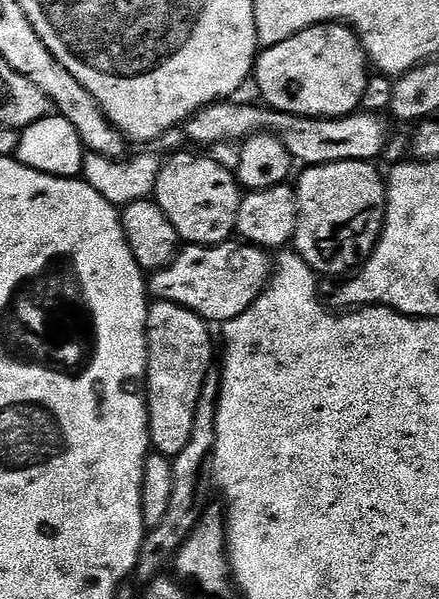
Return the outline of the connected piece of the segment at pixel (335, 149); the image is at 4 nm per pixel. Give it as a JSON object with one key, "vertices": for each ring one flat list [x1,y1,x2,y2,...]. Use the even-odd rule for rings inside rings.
{"vertices":[[220,101,212,103,210,107,203,107,197,114,191,116,185,124,187,135,195,143,200,143,200,148,211,149,214,143,231,143,247,139,251,135,265,134,276,135,285,145,285,149,291,155,296,164,303,163,307,167,316,167,322,163,336,163,337,161,368,161,378,160,378,155,382,153,383,146,387,143,387,127,375,115,363,115,356,113,344,115,342,119,310,119,304,115,293,115,284,111,275,111,272,107,258,105,254,107,251,103,235,103,239,101]]}

